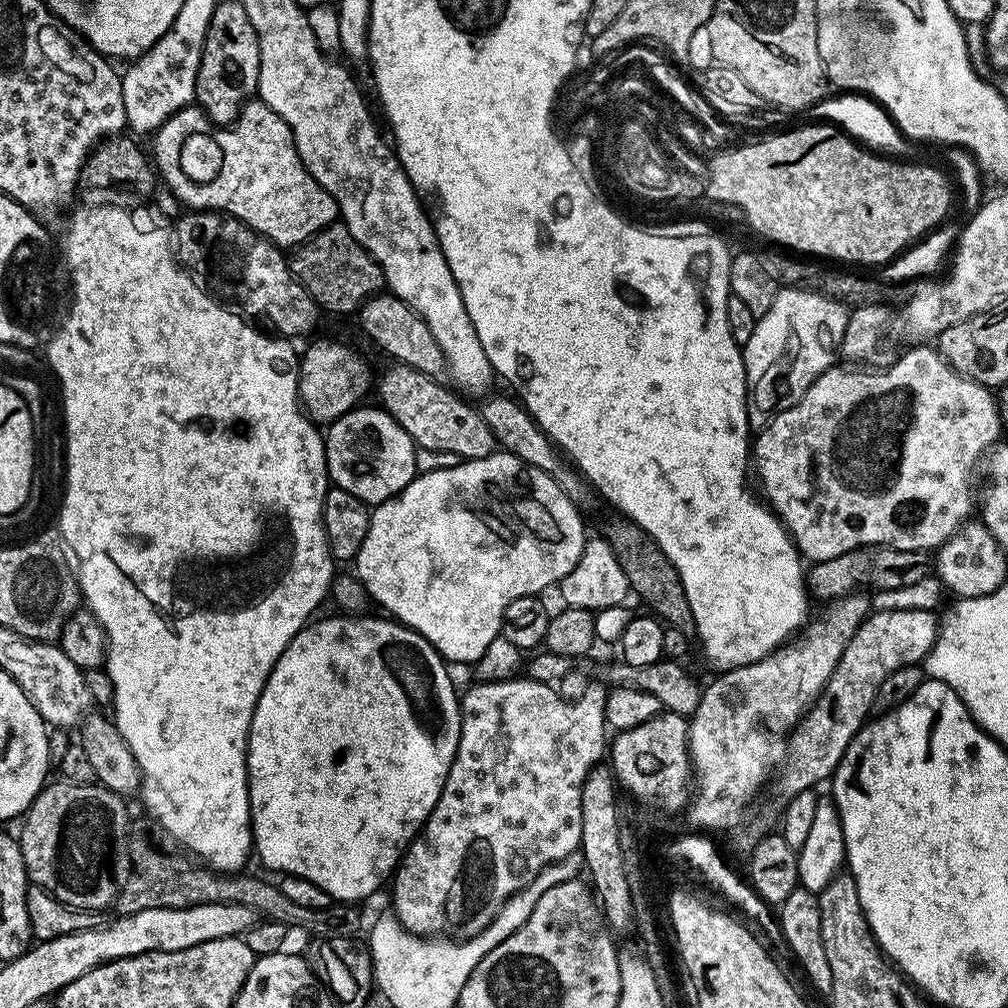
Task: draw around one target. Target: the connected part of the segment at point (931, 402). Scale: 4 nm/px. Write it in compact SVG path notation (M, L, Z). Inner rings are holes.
M912 346L905 356L898 357L890 364L879 370L857 370L852 366L828 368L808 387L798 403L776 413L751 441L750 460L754 465L754 476L756 472L760 479L759 491L768 507L784 523L784 529L796 543L796 551L812 564L838 558L850 550L863 548L865 544L882 544L885 548L915 552L935 550L971 517L968 515L972 512L972 471L976 468L976 459L980 455L981 459L1002 435L997 397L984 385L976 384L962 373L955 372L932 346Z

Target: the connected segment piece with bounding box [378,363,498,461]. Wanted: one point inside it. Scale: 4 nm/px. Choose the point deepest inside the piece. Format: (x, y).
(437, 420)

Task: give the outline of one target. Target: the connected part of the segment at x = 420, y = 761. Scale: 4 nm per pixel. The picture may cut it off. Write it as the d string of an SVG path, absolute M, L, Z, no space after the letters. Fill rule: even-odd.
M369 614L335 615L328 616L325 620L316 618L305 624L297 636L288 643L286 650L282 650L278 662L270 670L268 681L258 698L256 709L252 715L252 725L248 728L248 801L250 802L250 814L252 815L252 842L254 852L257 857L260 855L260 860L266 867L273 868L276 874L310 878L310 882L314 882L314 886L322 886L322 890L326 890L326 894L330 894L333 901L361 902L360 900L366 899L367 896L374 895L383 884L385 887L386 881L395 873L396 866L400 863L400 859L404 857L405 850L411 844L412 839L423 828L425 822L428 821L428 815L434 810L434 806L442 794L442 786L446 782L446 774L454 762L454 754L458 750L458 742L460 741L460 696L458 695L458 691L456 692L455 686L452 685L452 676L448 673L449 665L446 663L444 657L437 652L436 647L422 634L418 634L414 629L408 628L406 625L392 618L379 620L376 616L368 616Z

